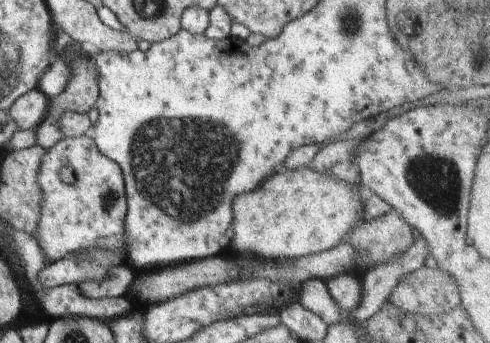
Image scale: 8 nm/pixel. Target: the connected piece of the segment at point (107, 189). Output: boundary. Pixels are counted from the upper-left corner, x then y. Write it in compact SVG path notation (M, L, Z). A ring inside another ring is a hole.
M91 134L73 138L63 137L49 148L46 155L42 157L42 165L38 169L38 185L42 187L44 199L40 205L38 229L33 237L40 243L40 249L46 255L48 263L54 264L76 251L90 251L90 249L99 248L120 251L124 247L124 220L127 214L124 176L118 163L97 150ZM65 166L72 168L74 183L62 181L60 173Z

